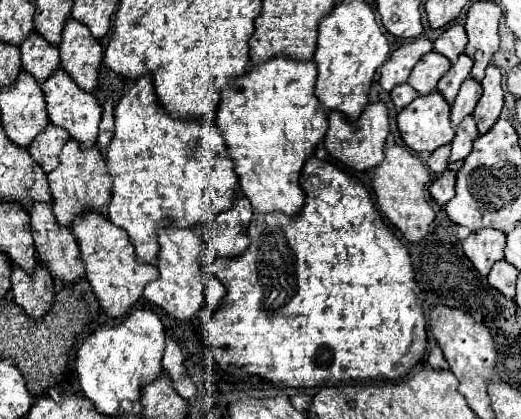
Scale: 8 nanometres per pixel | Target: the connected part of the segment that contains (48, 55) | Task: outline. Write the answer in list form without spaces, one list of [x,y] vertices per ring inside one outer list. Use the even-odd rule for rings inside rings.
[[[32,33],[22,45],[22,69],[30,73],[38,83],[42,83],[54,69],[60,67],[60,55],[58,47],[50,45],[46,39],[42,39],[38,33]]]

